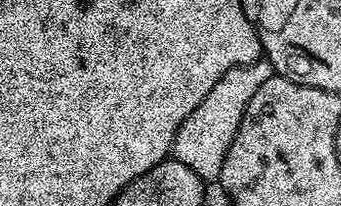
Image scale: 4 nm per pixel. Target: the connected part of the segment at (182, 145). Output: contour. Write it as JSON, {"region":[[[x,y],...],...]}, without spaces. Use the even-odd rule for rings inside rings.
{"region":[[[253,62],[249,66],[235,68],[237,74],[227,72],[229,78],[225,76],[225,110],[209,110],[209,126],[185,126],[185,130],[179,128],[181,138],[175,136],[172,157],[178,158],[187,168],[191,168],[195,173],[206,180],[220,179],[223,160],[221,154],[227,156],[227,148],[231,148],[229,138],[235,140],[235,132],[239,132],[239,124],[243,120],[243,112],[251,100],[249,94],[255,96],[259,89],[259,84],[264,84],[265,70],[274,70],[269,62],[266,66],[260,66],[258,62]],[[209,138],[209,142],[205,142]],[[209,146],[209,150],[205,150]]]}

